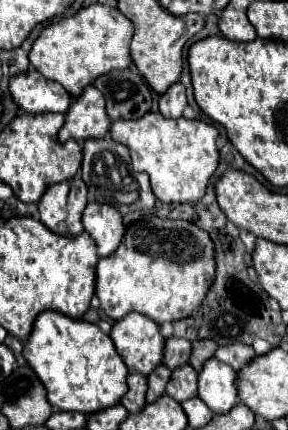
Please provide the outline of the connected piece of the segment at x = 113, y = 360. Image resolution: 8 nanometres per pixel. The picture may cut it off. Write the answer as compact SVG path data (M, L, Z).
M43 311L35 317L33 329L29 333L29 341L23 343L23 357L27 365L35 371L39 381L47 389L47 401L59 411L79 411L79 413L95 413L107 407L113 407L121 401L127 389L127 367L121 361L119 353L113 349L113 341L105 335L95 323L83 319L71 319L59 311Z

